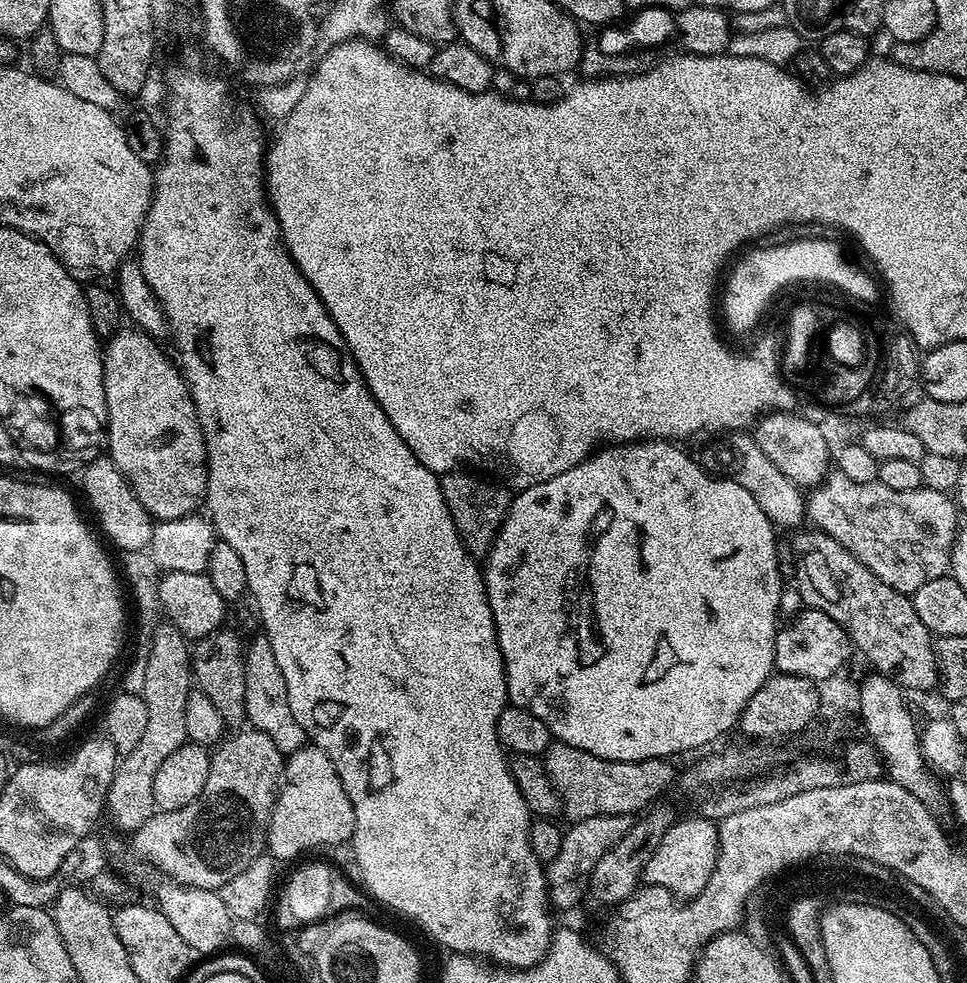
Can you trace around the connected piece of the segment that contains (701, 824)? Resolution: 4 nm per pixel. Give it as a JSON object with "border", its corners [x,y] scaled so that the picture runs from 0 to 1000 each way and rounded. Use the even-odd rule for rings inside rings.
{"border":[[[722,828],[717,829],[717,834],[706,834],[696,838],[695,843],[687,849],[680,865],[676,865],[672,877],[668,877],[665,894],[671,899],[689,901],[689,905],[693,905],[700,914],[715,914],[725,907],[730,897],[734,895],[734,889],[740,880],[740,870],[745,864],[745,848],[737,835],[727,834]]]}

